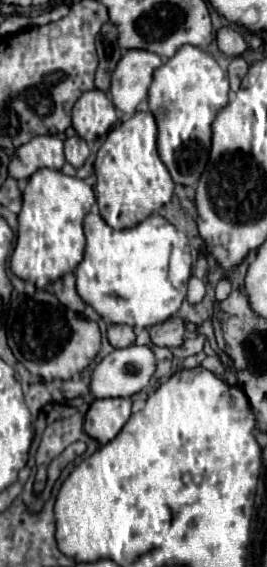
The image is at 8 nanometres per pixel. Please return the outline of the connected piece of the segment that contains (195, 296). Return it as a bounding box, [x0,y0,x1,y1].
[187,275,205,305]

